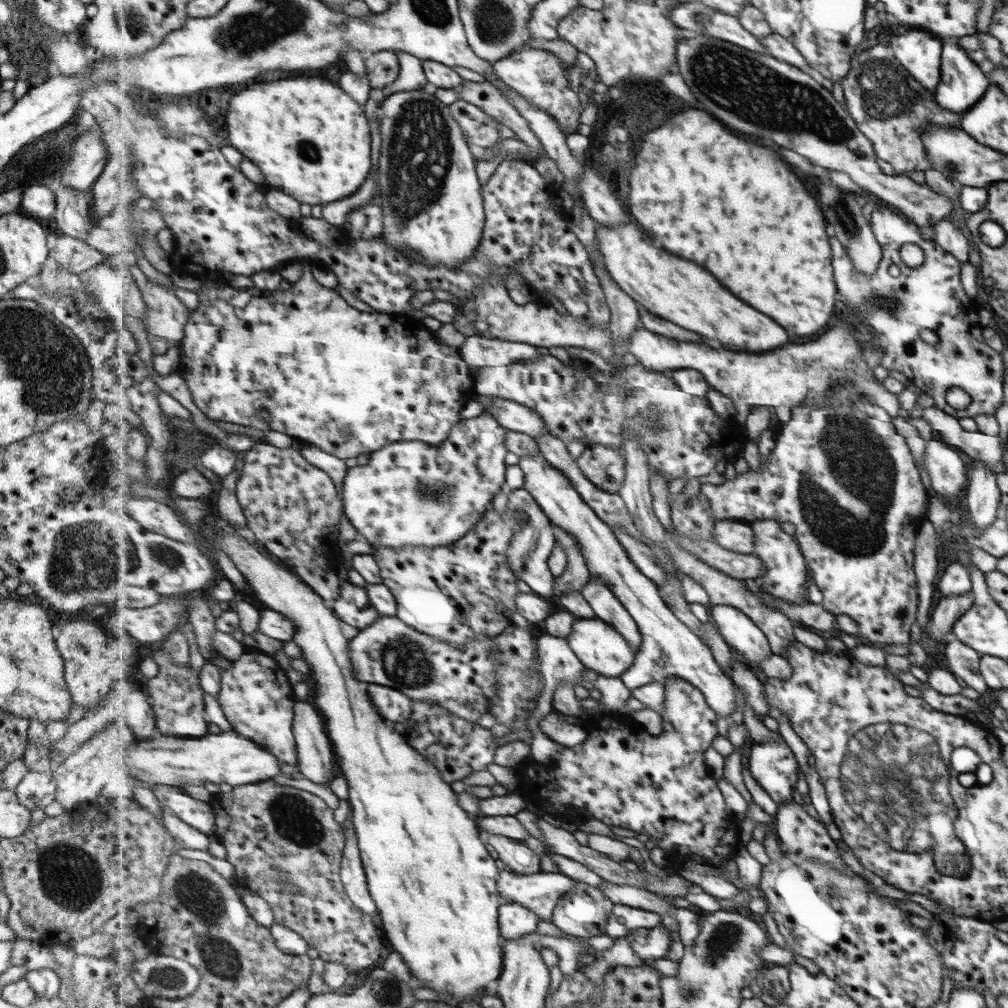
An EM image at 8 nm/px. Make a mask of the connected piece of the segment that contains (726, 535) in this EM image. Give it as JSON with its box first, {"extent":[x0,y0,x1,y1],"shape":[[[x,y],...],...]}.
{"extent":[714,521,756,554],"shape":[[[719,521],[716,524],[714,541],[727,550],[752,554],[756,549],[756,532],[747,521]]]}

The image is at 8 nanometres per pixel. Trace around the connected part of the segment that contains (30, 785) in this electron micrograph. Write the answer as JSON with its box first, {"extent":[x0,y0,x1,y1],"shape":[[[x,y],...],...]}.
{"extent":[14,771,55,810],"shape":[[[27,771],[15,786],[14,792],[19,804],[27,810],[44,809],[55,798],[55,782],[51,773]]]}

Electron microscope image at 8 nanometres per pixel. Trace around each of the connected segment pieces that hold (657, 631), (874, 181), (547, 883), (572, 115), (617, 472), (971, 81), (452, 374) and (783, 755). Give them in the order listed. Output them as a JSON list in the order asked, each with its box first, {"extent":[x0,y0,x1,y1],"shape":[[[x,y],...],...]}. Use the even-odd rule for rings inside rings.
[{"extent":[519,453,737,721],"shape":[[[542,453],[521,458],[519,465],[525,473],[524,488],[533,495],[553,525],[565,529],[578,540],[590,574],[600,576],[608,582],[617,598],[637,621],[637,628],[644,641],[639,652],[635,652],[633,666],[620,676],[625,686],[633,691],[651,683],[665,684],[669,678],[680,677],[703,691],[706,701],[713,707],[718,718],[730,721],[729,716],[737,710],[733,687],[735,682],[731,681],[715,662],[711,648],[677,618],[665,602],[659,585],[639,570],[612,527],[604,522],[588,502],[585,502],[572,479],[554,467]]]},{"extent":[677,35,953,229],"shape":[[[697,35],[683,40],[678,46],[677,70],[703,106],[717,114],[727,124],[757,136],[765,136],[789,148],[811,164],[827,170],[845,172],[865,189],[871,197],[891,204],[902,215],[922,229],[933,227],[937,221],[948,218],[953,198],[937,195],[929,187],[911,181],[906,174],[886,175],[876,162],[872,142],[856,125],[825,88],[821,88],[807,72],[787,64],[773,55],[747,50],[731,42]]]},{"extent":[499,870,582,923],"shape":[[[503,870],[499,878],[499,891],[504,903],[518,902],[530,908],[540,920],[551,923],[560,899],[579,885],[582,884],[559,872],[521,875]]]},{"extent":[492,48,583,135],"shape":[[[525,48],[492,65],[501,81],[513,87],[537,108],[542,108],[557,118],[564,132],[568,135],[577,133],[583,106],[575,90],[571,90],[571,84],[567,79],[567,66],[564,66],[563,59],[553,54],[551,50]]]},{"extent":[577,444,626,493],"shape":[[[589,444],[577,461],[583,474],[599,488],[610,493],[621,490],[626,474],[623,449]]]},{"extent":[934,38,990,114],"shape":[[[952,38],[946,39],[945,54],[940,54],[941,86],[934,90],[936,102],[945,110],[962,114],[981,97],[990,85],[988,76],[977,68],[978,63],[967,51],[955,43]]]},{"extent":[177,260,477,458],"shape":[[[295,260],[297,263],[302,264],[303,271],[305,274],[301,276],[301,280],[291,284],[291,288],[288,290],[259,290],[259,288],[253,288],[249,291],[239,291],[234,287],[229,286],[229,284],[222,284],[218,285],[214,282],[214,287],[209,286],[205,288],[201,288],[197,290],[197,294],[199,296],[199,305],[198,307],[192,312],[191,317],[189,317],[189,323],[185,325],[184,330],[184,338],[179,342],[182,346],[182,355],[180,358],[180,363],[178,366],[177,372],[182,376],[182,379],[186,382],[188,386],[188,390],[190,395],[192,396],[192,400],[194,404],[198,406],[198,408],[205,414],[209,419],[214,420],[222,420],[223,422],[232,422],[235,424],[241,424],[243,426],[249,426],[251,428],[257,428],[263,432],[276,430],[282,432],[283,434],[287,434],[288,436],[292,437],[296,444],[310,444],[312,446],[320,447],[320,449],[326,453],[332,454],[337,458],[361,458],[363,455],[365,457],[369,456],[370,454],[374,453],[375,451],[381,450],[384,446],[398,443],[401,441],[421,441],[427,442],[432,445],[440,445],[442,442],[445,442],[450,437],[452,432],[453,426],[457,424],[457,422],[463,420],[461,412],[465,406],[467,406],[468,401],[473,400],[477,395],[476,392],[476,376],[472,372],[472,367],[468,365],[468,362],[463,359],[463,355],[460,354],[458,348],[449,347],[445,344],[441,344],[441,342],[437,341],[434,336],[434,333],[429,331],[425,326],[423,326],[423,322],[419,319],[410,318],[408,319],[406,314],[391,314],[391,313],[381,313],[380,311],[374,310],[373,312],[361,312],[361,310],[357,310],[357,308],[353,308],[351,304],[347,304],[345,302],[345,298],[341,297],[341,294],[337,293],[337,290],[329,289],[321,285],[313,275],[312,272],[312,265],[308,260]],[[257,410],[265,410],[269,412],[270,418],[269,421],[263,421],[261,417],[257,416]]]},{"extent":[746,742,797,804],"shape":[[[752,742],[746,766],[757,784],[777,804],[791,803],[797,762],[783,742]]]}]

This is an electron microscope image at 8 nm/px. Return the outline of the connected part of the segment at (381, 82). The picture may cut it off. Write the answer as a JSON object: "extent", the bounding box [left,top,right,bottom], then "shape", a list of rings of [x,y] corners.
{"extent":[366,50,402,88],"shape":[[[383,50],[366,56],[366,67],[372,88],[383,88],[398,80],[402,66],[395,51]]]}

